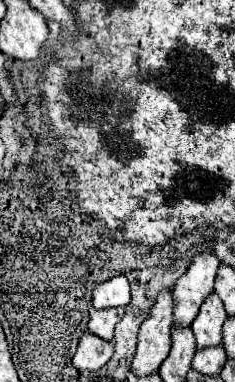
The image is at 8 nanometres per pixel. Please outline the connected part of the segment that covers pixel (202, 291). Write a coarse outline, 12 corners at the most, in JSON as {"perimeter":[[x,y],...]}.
{"perimeter":[[193,256],[173,288],[175,324],[189,326],[213,292],[219,260]]}

